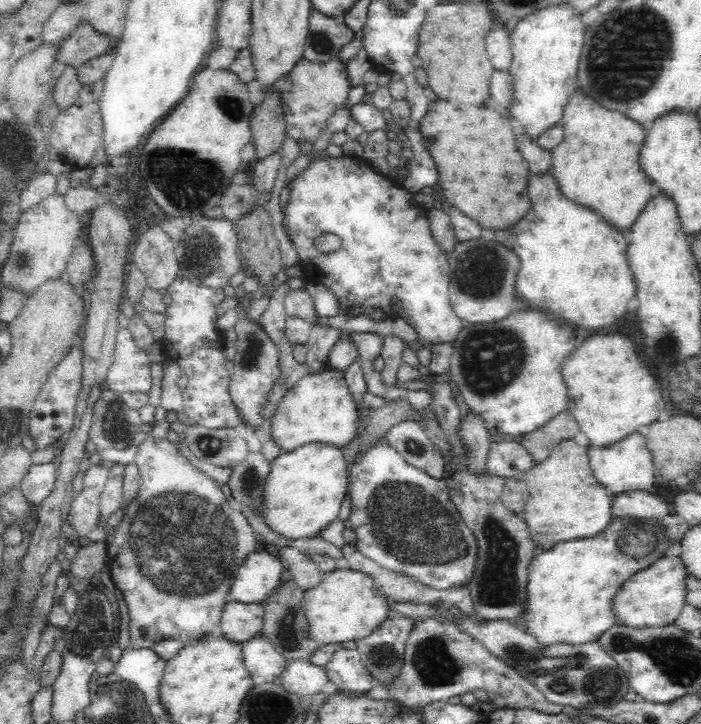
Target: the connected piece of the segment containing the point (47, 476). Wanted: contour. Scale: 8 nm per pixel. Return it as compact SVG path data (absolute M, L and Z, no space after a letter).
M57 464L34 465L29 469L29 474L20 482L22 492L32 506L38 506L51 492L54 492L55 482L58 477Z

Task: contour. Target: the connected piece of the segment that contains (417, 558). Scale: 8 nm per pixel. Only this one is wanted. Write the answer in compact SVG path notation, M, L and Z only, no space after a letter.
M385 440L374 446L366 457L358 455L351 468L348 490L351 496L351 528L356 533L354 546L380 566L420 579L429 590L441 592L465 588L474 580L480 545L472 529L450 498L446 479L430 476L401 458Z

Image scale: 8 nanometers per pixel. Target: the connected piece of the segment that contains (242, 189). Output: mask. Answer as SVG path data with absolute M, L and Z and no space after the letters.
M232 182L223 192L218 204L223 210L221 216L235 222L244 218L258 206L256 197L257 193L252 185L248 183L237 185Z

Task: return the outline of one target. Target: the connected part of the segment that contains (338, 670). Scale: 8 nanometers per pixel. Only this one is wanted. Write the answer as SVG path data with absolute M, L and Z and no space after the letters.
M340 647L334 653L332 660L324 666L324 669L328 682L332 682L340 693L366 694L366 692L370 692L379 683L378 677L372 671L366 669L361 655L356 649Z

